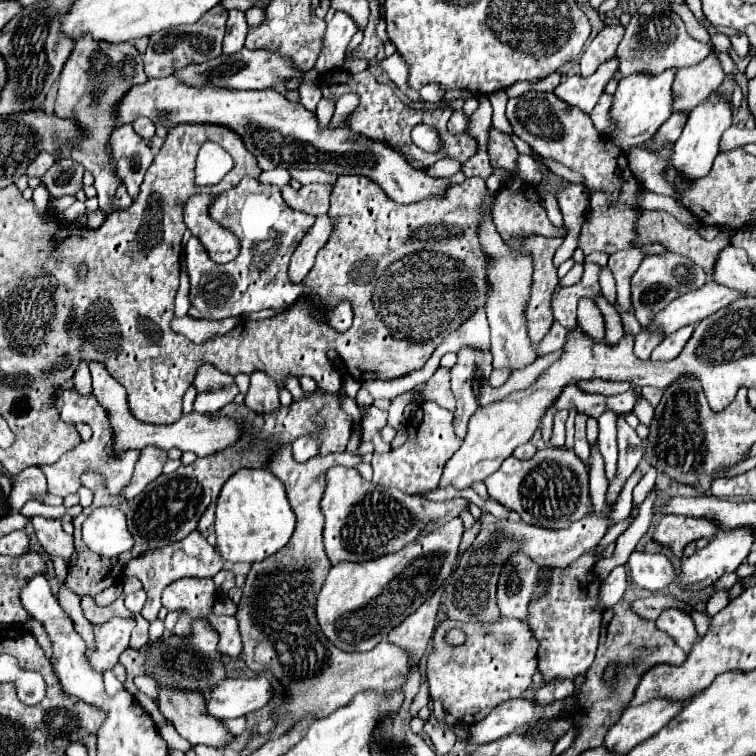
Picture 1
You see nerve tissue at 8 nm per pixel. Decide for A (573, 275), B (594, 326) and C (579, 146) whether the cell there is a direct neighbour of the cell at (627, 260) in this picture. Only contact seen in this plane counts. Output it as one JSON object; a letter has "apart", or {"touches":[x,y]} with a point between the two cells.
{"A":"apart","B":"apart","C":{"touches":[621,249]}}

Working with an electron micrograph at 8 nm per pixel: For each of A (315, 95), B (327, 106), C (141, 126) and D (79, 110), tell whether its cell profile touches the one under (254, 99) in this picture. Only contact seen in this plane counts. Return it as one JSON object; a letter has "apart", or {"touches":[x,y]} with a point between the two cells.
{"A":{"touches":[307,108]},"B":{"touches":[319,124]},"C":{"touches":[145,117]},"D":{"touches":[124,97]}}

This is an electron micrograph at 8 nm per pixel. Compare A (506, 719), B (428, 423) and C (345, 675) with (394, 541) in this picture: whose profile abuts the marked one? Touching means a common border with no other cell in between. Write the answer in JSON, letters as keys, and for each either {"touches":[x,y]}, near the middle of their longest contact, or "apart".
{"A":"apart","B":{"touches":[396,488]},"C":{"touches":[321,510]}}

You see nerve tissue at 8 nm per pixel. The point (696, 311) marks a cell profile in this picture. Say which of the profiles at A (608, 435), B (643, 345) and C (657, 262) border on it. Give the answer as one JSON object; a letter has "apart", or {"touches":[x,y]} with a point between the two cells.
{"A":"apart","B":{"touches":[653,332]},"C":{"touches":[673,300]}}

